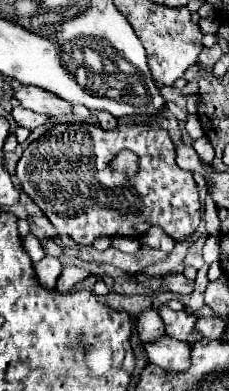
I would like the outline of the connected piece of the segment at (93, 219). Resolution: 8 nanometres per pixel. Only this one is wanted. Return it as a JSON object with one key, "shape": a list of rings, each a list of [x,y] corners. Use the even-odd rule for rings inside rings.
{"shape":[[[63,123],[63,125],[55,125],[51,127],[49,131],[45,131],[37,141],[33,141],[31,145],[27,145],[27,149],[23,151],[23,157],[17,165],[17,181],[21,183],[21,189],[43,209],[43,213],[49,217],[49,221],[55,225],[57,233],[59,235],[67,235],[71,237],[75,243],[79,245],[91,245],[95,237],[99,235],[107,235],[107,237],[133,237],[133,239],[139,239],[143,237],[149,227],[157,225],[161,227],[173,241],[185,241],[185,239],[191,239],[193,233],[197,231],[199,227],[199,221],[201,221],[201,203],[199,203],[199,193],[197,193],[197,183],[193,179],[193,173],[189,171],[183,171],[177,167],[175,163],[175,145],[169,137],[169,133],[163,129],[163,127],[157,127],[157,125],[117,125],[115,129],[111,131],[103,131],[101,127],[97,125],[87,125],[87,123]],[[123,149],[129,149],[133,151],[137,157],[139,157],[139,169],[135,175],[119,175],[117,171],[111,169],[111,161],[115,159],[115,155]]]}

